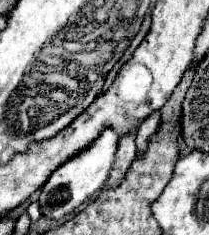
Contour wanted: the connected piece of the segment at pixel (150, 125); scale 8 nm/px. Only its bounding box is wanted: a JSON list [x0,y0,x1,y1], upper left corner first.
[135,111,161,157]

